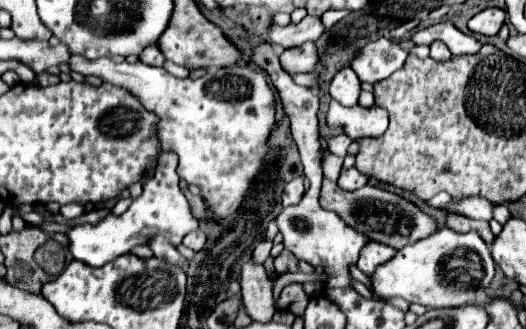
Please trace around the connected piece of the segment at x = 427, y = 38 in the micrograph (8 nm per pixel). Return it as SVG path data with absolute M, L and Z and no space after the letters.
M450 20L428 26L412 36L414 44L432 44L434 40L442 40L452 54L476 54L482 48L482 42L478 42L474 36L460 32Z

